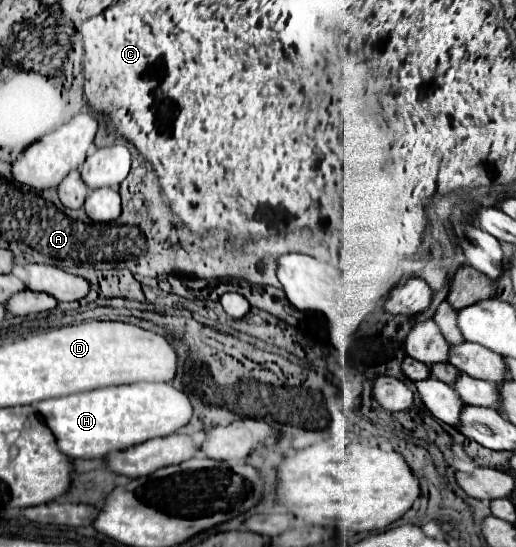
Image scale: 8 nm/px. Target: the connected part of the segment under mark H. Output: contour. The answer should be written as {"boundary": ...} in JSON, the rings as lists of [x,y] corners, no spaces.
{"boundary":[[[136,382],[86,390],[64,398],[42,400],[36,410],[52,430],[58,448],[70,458],[102,458],[110,450],[174,434],[192,416],[188,396],[166,382]]]}

